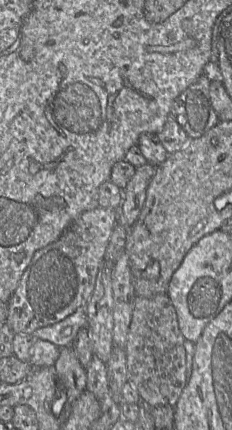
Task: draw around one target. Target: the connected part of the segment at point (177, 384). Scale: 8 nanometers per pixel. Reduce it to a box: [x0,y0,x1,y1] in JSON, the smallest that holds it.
[127,295,187,408]

